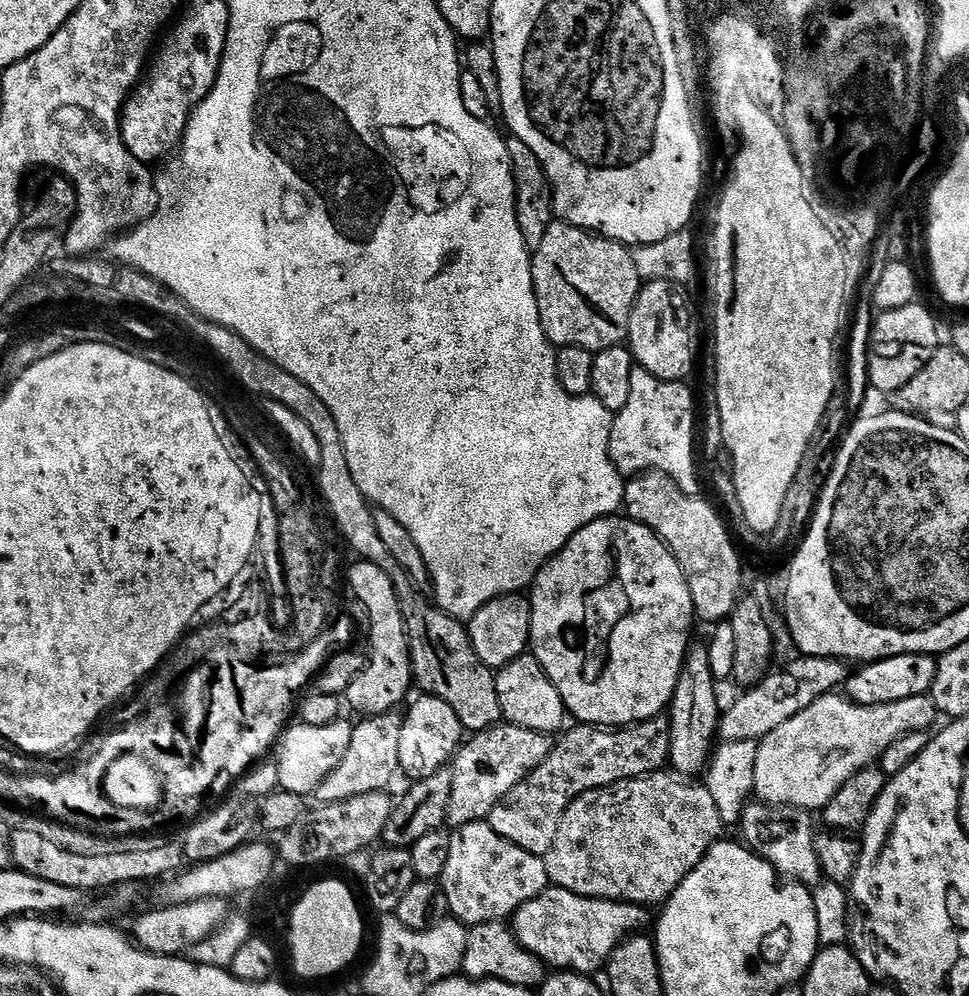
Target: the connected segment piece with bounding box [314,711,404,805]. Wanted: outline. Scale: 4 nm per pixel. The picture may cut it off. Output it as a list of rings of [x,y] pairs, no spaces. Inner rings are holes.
[[[399,711],[370,716],[359,721],[350,734],[350,747],[346,755],[326,778],[316,787],[314,800],[317,805],[337,804],[350,798],[358,798],[358,794],[385,791],[395,776],[400,772],[398,762],[398,745],[402,739],[403,715]]]

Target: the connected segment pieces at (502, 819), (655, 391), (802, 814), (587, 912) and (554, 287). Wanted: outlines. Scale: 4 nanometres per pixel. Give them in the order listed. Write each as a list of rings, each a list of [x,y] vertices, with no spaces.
[[[661,714],[623,728],[582,723],[569,727],[559,737],[561,740],[553,743],[546,759],[494,806],[486,823],[502,838],[514,842],[514,846],[522,846],[522,850],[530,850],[535,856],[547,856],[550,846],[554,846],[562,814],[578,797],[595,788],[609,788],[623,780],[649,776],[669,763],[671,725],[671,719]]]
[[[636,366],[630,374],[630,398],[626,406],[612,418],[608,453],[620,475],[625,478],[642,472],[665,472],[686,494],[700,496],[700,476],[696,473],[698,460],[698,400],[692,397],[689,385],[682,380],[663,380],[646,369]]]
[[[749,802],[744,807],[744,813],[738,823],[738,830],[741,834],[743,843],[751,848],[757,856],[762,857],[776,875],[788,882],[797,884],[807,884],[816,886],[821,883],[820,867],[818,866],[818,850],[816,849],[817,829],[812,829],[811,811],[803,808],[792,808],[789,804],[765,804],[763,802]]]
[[[549,886],[538,898],[523,904],[511,917],[510,927],[516,934],[516,940],[530,954],[543,960],[545,965],[556,970],[567,970],[577,974],[596,974],[607,965],[610,954],[616,947],[629,936],[639,933],[640,928],[648,920],[649,909],[643,904],[622,904],[619,900],[591,900],[585,896],[574,894],[570,890],[562,890]]]
[[[553,222],[550,230],[546,230],[546,238],[542,238],[542,246],[531,253],[531,258],[540,324],[553,345],[582,346],[595,354],[627,341],[630,314],[642,287],[638,270],[634,270],[634,258],[629,245],[607,240],[604,236],[587,232],[585,228],[573,224]]]

